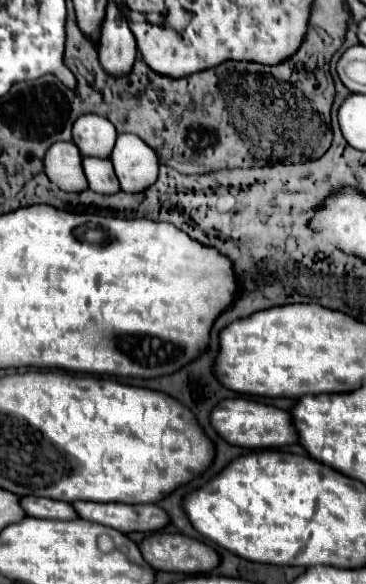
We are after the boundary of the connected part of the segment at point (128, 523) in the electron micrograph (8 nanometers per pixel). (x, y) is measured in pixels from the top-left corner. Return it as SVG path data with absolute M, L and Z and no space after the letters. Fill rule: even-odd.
M73 501L71 503L77 515L85 521L93 521L105 527L113 527L121 533L149 533L165 527L169 523L167 513L153 505L125 505L125 503L91 503L91 501Z

